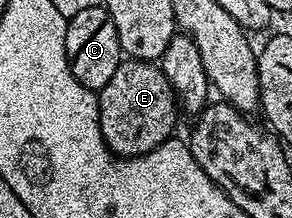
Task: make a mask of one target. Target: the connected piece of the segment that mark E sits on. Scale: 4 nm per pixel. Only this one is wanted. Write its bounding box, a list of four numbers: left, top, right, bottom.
[98,58,176,157]

